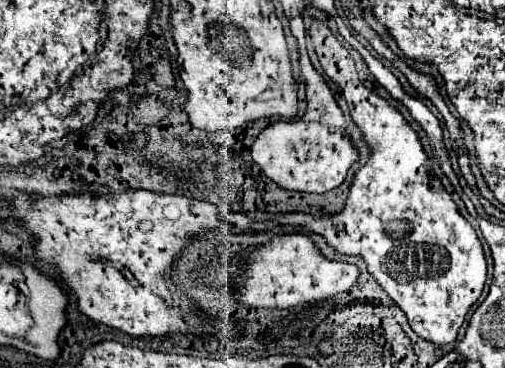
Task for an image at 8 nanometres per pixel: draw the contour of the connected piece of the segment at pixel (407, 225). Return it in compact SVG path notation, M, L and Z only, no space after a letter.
M314 23L310 35L324 73L342 89L342 95L350 103L354 123L372 147L372 155L356 173L344 211L334 217L292 213L274 217L274 221L280 221L280 225L306 227L306 231L322 235L336 253L362 257L368 273L404 311L418 337L436 345L454 343L468 309L478 301L486 283L482 243L472 225L458 213L450 195L432 193L426 171L428 157L416 131L412 131L388 101L360 83L350 53L326 25Z

